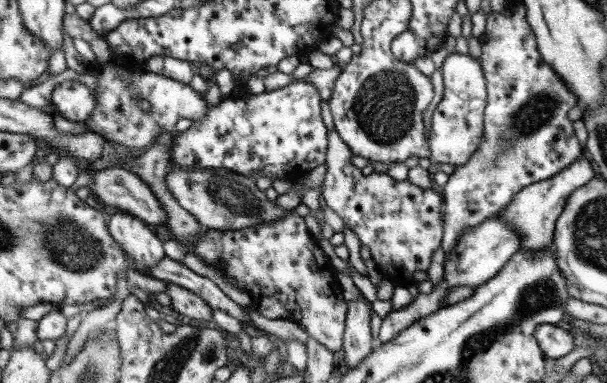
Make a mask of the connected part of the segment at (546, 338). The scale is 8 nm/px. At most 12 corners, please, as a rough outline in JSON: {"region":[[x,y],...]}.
{"region":[[541,324],[536,337],[547,359],[574,351],[574,335]]}

